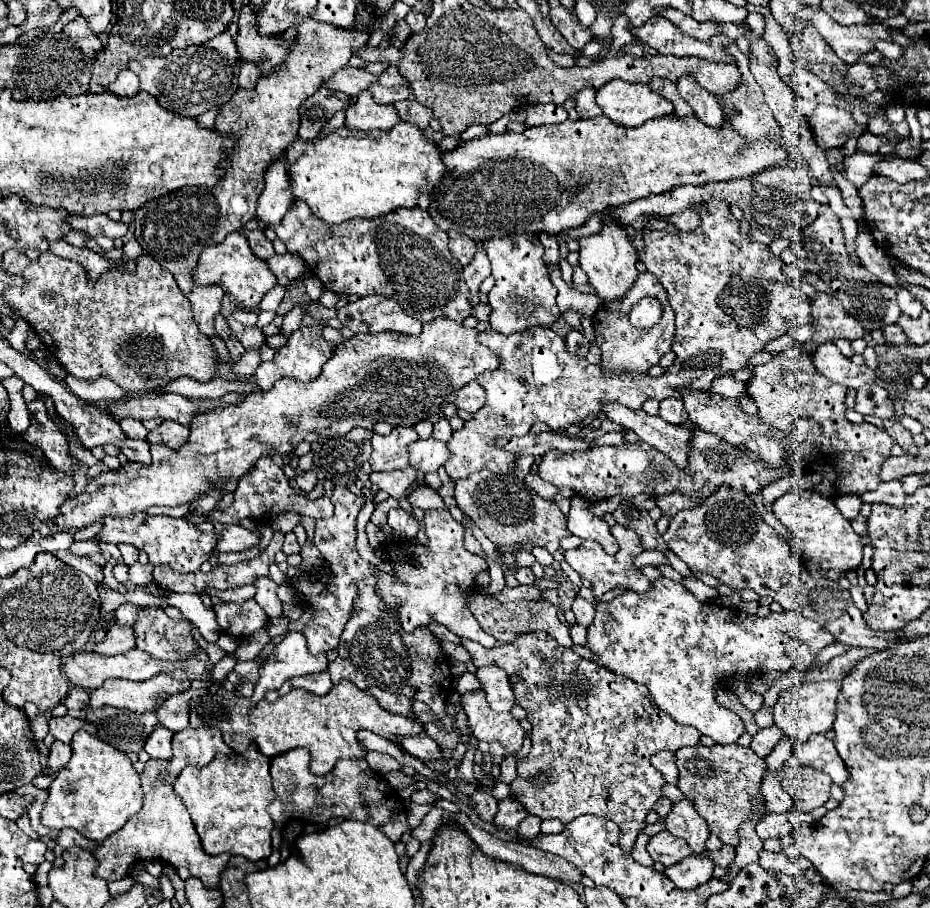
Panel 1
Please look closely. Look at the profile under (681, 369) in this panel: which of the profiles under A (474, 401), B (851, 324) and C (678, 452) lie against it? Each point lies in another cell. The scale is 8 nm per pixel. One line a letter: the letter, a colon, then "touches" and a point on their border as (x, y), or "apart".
A: touches (485, 396)
B: touches (810, 310)
C: touches (618, 403)

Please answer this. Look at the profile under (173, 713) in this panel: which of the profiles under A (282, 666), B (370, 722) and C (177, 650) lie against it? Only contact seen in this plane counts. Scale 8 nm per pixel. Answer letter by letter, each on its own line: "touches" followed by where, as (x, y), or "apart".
A: apart
B: touches (188, 708)
C: apart

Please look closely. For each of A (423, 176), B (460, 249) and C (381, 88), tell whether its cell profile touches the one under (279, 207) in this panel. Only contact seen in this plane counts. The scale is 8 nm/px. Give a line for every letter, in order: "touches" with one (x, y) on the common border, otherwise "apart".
A: touches (289, 176)
B: apart
C: apart

